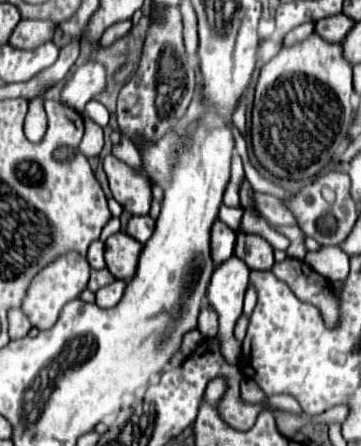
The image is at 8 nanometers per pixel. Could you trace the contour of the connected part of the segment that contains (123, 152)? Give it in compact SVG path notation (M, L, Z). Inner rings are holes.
M122 138L120 146L114 146L112 148L112 154L116 158L120 158L122 162L126 162L130 168L134 168L136 172L142 170L142 156L134 150L134 146L128 142L128 138Z

